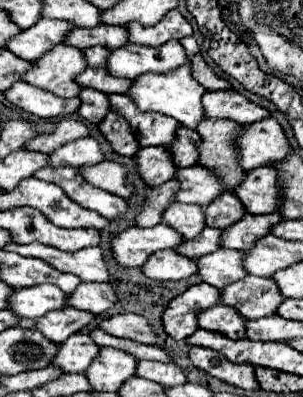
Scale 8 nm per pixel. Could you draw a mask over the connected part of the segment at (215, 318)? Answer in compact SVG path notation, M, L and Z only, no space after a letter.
M213 305L213 309L205 309L203 313L199 313L197 327L221 333L229 339L245 337L245 319L227 305Z

